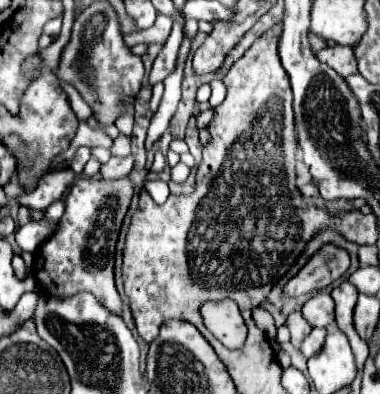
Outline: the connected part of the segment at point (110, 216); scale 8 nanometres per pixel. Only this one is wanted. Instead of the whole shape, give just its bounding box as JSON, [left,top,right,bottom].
[32,177,134,317]

